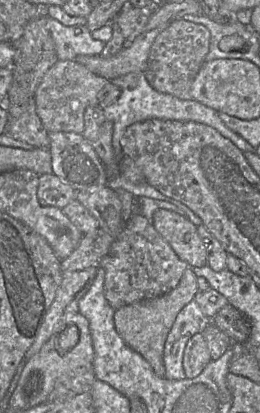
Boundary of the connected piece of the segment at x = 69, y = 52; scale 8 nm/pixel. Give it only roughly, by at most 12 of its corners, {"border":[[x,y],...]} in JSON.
{"border":[[47,18],[58,60],[99,56],[105,43],[86,25]]}

